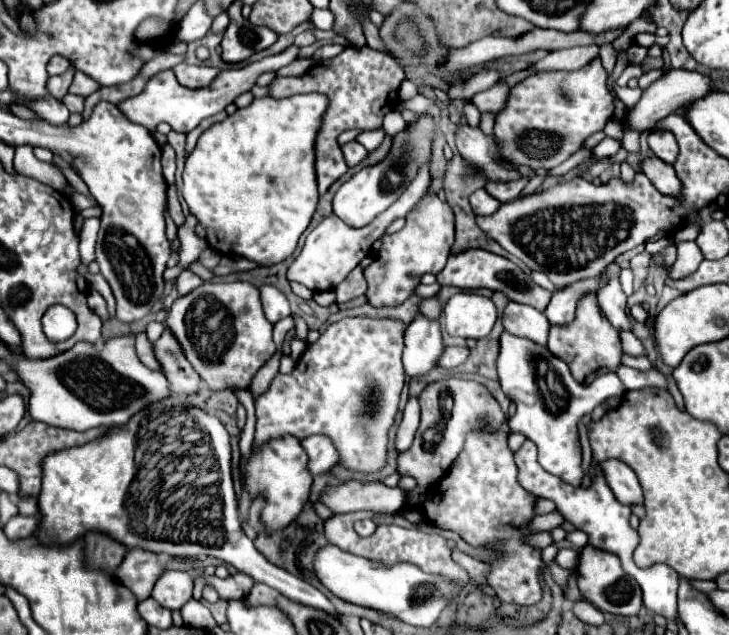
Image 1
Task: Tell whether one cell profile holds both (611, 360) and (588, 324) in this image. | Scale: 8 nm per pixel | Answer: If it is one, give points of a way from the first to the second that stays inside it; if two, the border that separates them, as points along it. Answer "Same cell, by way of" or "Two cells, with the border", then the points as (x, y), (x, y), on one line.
Same cell, by way of (602, 339)

